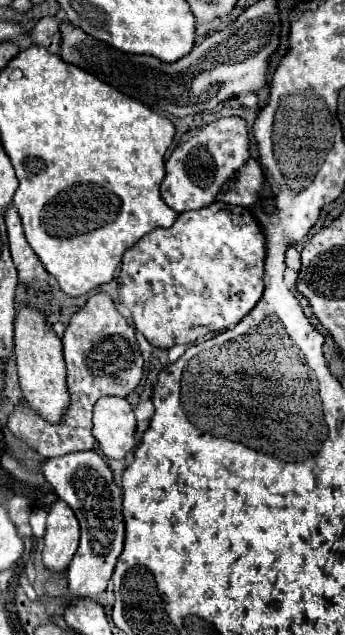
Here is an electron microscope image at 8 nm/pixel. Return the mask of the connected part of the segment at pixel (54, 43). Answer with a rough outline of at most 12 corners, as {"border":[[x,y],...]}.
{"border":[[44,17],[28,33],[32,45],[60,53],[60,21]]}

